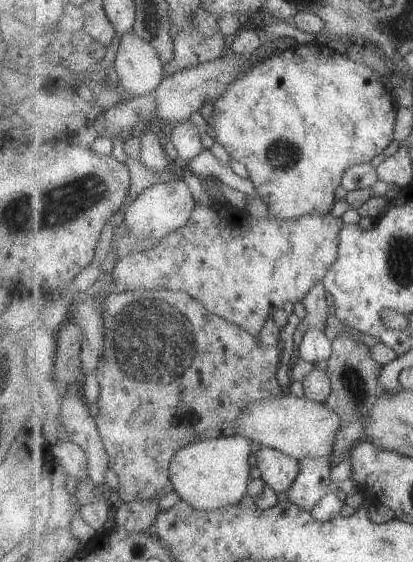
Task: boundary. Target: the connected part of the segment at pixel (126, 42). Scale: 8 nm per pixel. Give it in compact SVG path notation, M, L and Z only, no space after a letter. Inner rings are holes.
M124 33L119 40L119 47L114 60L114 70L118 75L120 92L129 91L133 96L147 95L162 83L164 62L157 49L137 33Z

